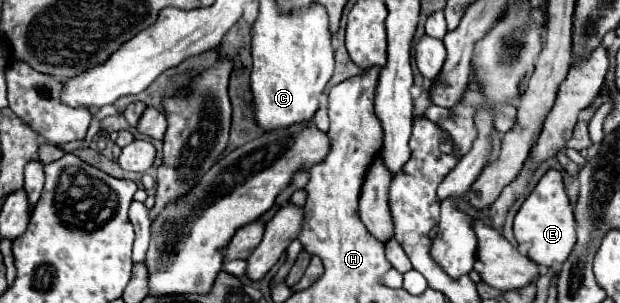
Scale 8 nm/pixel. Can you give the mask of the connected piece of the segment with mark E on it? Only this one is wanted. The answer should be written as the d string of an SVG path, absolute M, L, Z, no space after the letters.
M548 170L524 200L514 218L514 238L520 246L526 246L528 258L538 266L560 266L570 256L576 244L576 218L558 170Z

